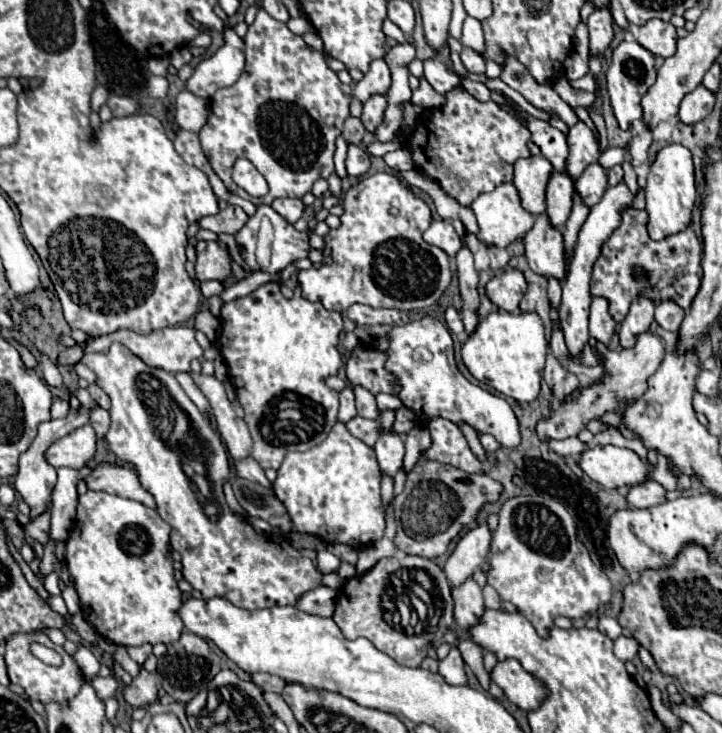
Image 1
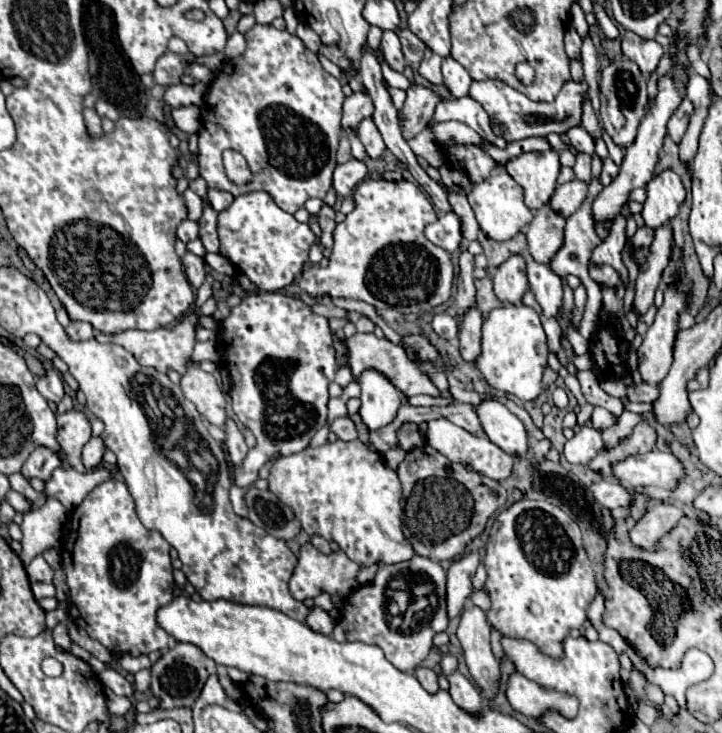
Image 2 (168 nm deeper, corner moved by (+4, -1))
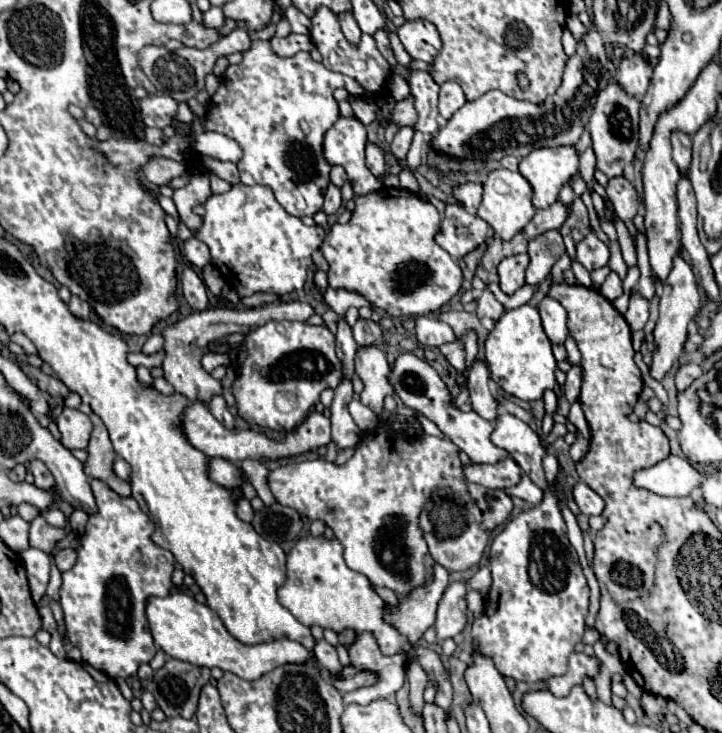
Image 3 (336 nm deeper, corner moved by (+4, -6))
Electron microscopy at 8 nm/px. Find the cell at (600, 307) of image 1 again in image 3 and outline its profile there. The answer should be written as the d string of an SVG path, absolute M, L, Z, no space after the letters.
M589 234L577 244L577 260L593 272L609 262L609 250L595 234Z

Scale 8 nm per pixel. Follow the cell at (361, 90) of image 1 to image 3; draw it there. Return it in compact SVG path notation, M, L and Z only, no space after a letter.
M357 116L339 118L325 134L325 158L329 164L341 164L353 182L355 196L375 192L383 184L365 166L367 128Z

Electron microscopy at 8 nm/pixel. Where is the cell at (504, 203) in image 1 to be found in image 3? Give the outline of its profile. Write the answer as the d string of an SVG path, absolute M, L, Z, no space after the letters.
M505 168L491 170L487 174L487 180L483 182L483 200L477 208L477 216L491 226L495 236L499 236L501 240L511 240L515 234L523 232L523 228L535 214L535 208L531 206L531 194L533 190L529 182L519 172L511 172Z

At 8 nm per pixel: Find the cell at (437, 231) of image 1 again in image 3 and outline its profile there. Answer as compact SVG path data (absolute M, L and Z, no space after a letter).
M447 204L437 244L453 258L463 258L487 238L489 226L479 216L469 214L461 204Z

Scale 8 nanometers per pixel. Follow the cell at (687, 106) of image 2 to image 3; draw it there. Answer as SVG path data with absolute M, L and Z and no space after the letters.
M675 130L671 134L671 148L673 148L673 160L679 166L679 170L687 170L691 160L691 136L681 130Z

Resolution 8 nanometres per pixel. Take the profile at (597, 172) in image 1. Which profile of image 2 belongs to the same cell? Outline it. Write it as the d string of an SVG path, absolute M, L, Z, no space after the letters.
M571 181L571 183L559 185L555 189L555 195L551 197L549 205L553 207L553 211L557 211L561 217L567 219L569 215L573 215L579 209L585 195L587 195L587 183Z

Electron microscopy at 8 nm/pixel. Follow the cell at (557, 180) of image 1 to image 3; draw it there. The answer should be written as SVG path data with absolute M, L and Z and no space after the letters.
M547 230L541 236L529 242L529 266L527 266L527 284L541 284L553 264L565 254L563 236L559 230Z

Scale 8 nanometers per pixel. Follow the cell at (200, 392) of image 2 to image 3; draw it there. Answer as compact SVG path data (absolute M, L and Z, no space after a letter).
M279 302L279 304L267 304L261 308L251 308L251 310L229 310L229 308L207 308L203 312L193 312L191 316L167 326L163 330L165 336L165 360L163 360L163 370L165 370L165 380L173 384L173 388L179 394L185 394L189 398L189 402L203 402L209 404L211 398L215 395L223 393L223 387L219 380L215 380L203 366L201 366L201 358L203 356L203 348L209 342L213 342L225 335L233 334L233 332L249 332L269 320L299 320L305 322L307 318L311 318L315 314L315 310L311 308L311 304L307 302Z

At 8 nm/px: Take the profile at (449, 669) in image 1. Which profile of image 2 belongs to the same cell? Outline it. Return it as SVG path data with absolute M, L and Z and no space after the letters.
M455 671L453 675L447 677L451 683L451 699L469 715L479 715L483 711L483 701L479 697L479 691L475 689L475 685L465 679L459 671Z

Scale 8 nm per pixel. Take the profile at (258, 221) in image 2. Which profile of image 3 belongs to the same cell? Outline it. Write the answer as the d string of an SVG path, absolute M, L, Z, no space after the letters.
M237 184L225 194L211 196L205 204L203 228L195 234L211 250L211 262L239 296L255 292L271 292L287 296L303 288L311 254L323 244L325 230L321 226L305 226L297 216L291 216L275 200L271 188Z

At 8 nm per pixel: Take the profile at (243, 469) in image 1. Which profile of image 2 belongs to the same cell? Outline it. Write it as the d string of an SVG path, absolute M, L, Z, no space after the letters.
M227 417L223 429L225 429L225 435L227 435L227 441L225 441L227 453L229 453L231 461L233 461L233 465L239 465L239 463L245 459L249 447L245 445L245 439L243 439L241 431L239 431L237 423L235 423L231 417Z

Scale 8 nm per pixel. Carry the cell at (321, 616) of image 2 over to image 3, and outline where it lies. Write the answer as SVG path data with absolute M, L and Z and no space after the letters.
M315 640L315 648L313 648L313 654L317 658L317 664L321 666L321 670L327 670L331 674L339 672L341 670L341 662L337 658L337 650L325 640Z

